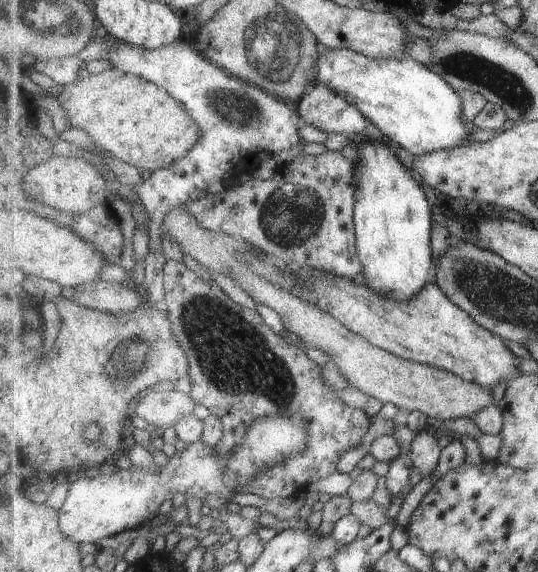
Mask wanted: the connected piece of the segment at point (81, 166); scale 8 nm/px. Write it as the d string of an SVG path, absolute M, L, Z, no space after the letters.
M53 156L46 162L41 162L41 165L36 165L24 179L23 185L32 199L45 203L53 209L75 215L87 213L97 205L107 203L109 197L107 181L90 159L83 160L76 157L65 159L65 157Z

